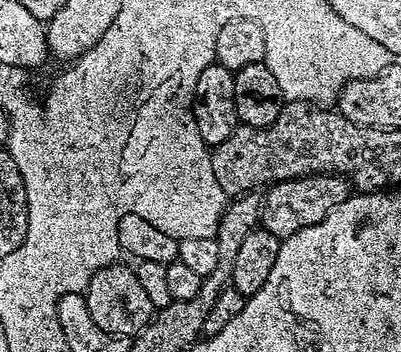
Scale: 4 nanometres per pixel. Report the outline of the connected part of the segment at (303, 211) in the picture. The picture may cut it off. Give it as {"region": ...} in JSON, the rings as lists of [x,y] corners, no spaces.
{"region":[[[308,174],[305,178],[275,182],[264,191],[261,199],[260,225],[284,240],[303,228],[311,228],[311,224],[319,224],[319,220],[331,216],[350,196],[351,184],[340,174]]]}

